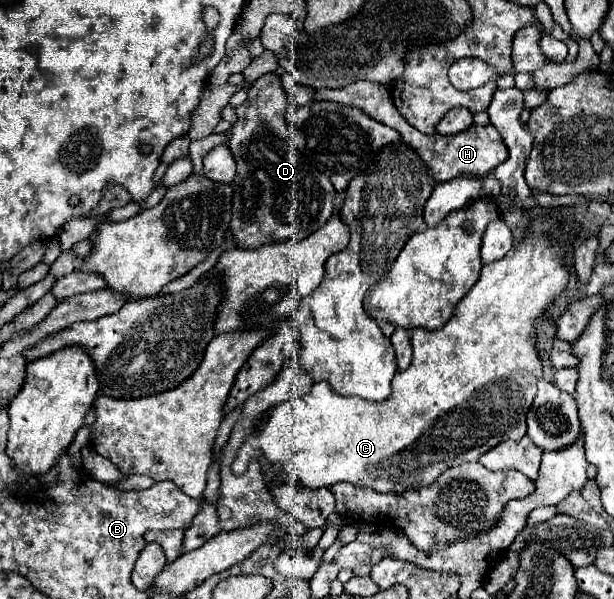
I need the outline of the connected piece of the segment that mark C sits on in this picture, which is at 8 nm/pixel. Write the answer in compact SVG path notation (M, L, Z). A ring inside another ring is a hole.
M543 219L543 221L535 221L533 223L533 233L527 235L527 239L523 239L519 245L515 245L503 259L495 261L495 263L489 263L489 265L483 265L481 269L481 277L479 281L471 287L471 291L457 303L457 311L453 313L453 317L441 327L441 329L435 329L435 331L429 331L429 329L423 329L423 327L417 327L413 329L413 335L411 335L411 343L413 343L413 361L409 365L409 369L405 371L399 371L395 377L393 377L393 393L381 401L381 403L373 403L373 401L365 401L365 399L359 399L359 397L343 397L343 395L337 395L329 381L319 381L313 385L313 389L299 397L299 399L289 399L281 405L273 405L265 417L255 425L255 431L247 435L247 439L243 441L243 445L239 447L237 451L237 457L235 461L231 463L231 471L241 475L249 463L253 459L257 459L261 463L261 467L265 469L271 469L271 467L281 467L285 473L291 473L291 477L299 477L299 481L307 487L307 489L321 489L321 487L331 487L335 483L341 483L341 481L347 481L347 483L353 483L353 485L359 485L359 487L369 487L369 489L375 489L379 493L403 493L403 491L409 491L409 489L421 489L421 487L427 487L431 483L437 481L437 477L447 471L449 467L453 467L457 461L459 465L461 463L467 463L467 461L479 461L479 457L487 451L491 451L495 445L499 445L501 441L505 439L515 439L519 441L523 435L525 435L525 415L533 403L533 397L537 393L537 381L541 379L541 361L537 357L537 351L535 351L535 345L533 345L533 337L535 337L535 319L547 309L547 305L565 289L565 285L569 283L569 273L563 265L563 255L565 255L565 243L557 241L557 239L551 239L549 237L549 231L555 227L557 223L551 221L551 219Z

